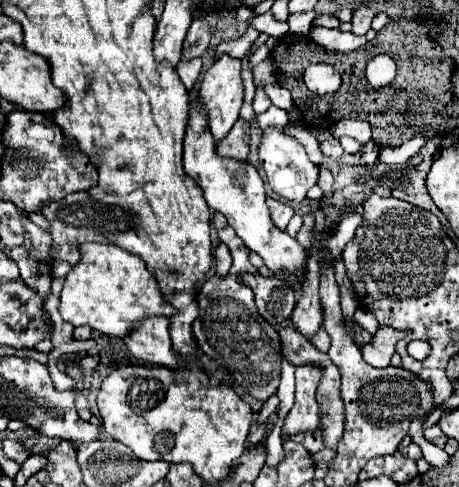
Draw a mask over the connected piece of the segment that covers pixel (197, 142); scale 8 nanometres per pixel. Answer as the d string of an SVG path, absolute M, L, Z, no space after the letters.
M197 100L191 102L191 108L189 108L189 126L187 126L185 148L183 148L183 166L185 166L185 172L201 186L209 208L213 208L215 212L221 212L227 218L229 226L245 242L245 246L251 252L259 254L265 266L275 276L283 278L283 272L291 272L293 278L289 286L293 290L301 290L303 272L307 266L307 250L287 232L275 228L271 214L267 212L267 204L265 204L267 194L265 194L259 172L245 160L223 158L215 152L215 142L211 140L211 134L207 132L205 112L199 108Z

